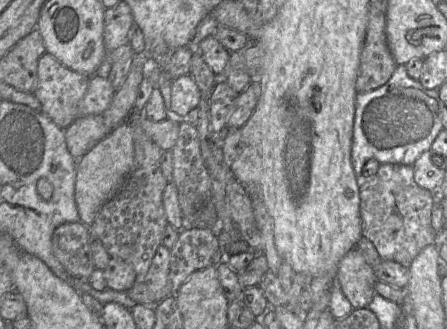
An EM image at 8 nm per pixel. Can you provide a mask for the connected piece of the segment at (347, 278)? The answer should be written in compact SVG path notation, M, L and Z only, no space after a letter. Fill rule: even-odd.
M356 248L350 250L339 262L337 279L354 309L368 307L376 294L375 284L378 280L374 270Z

